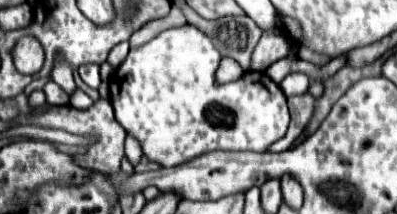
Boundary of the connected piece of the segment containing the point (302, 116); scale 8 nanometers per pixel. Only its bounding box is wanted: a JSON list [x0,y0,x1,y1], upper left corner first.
[270,93,314,153]

